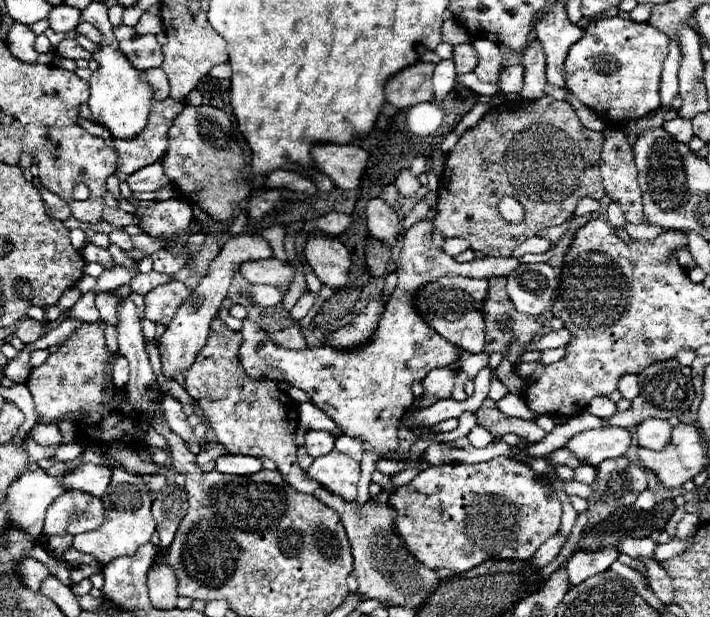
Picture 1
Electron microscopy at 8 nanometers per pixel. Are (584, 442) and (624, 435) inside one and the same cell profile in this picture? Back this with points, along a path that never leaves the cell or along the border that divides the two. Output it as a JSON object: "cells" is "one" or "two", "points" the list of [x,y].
{"cells":"one","points":[[604,437]]}

